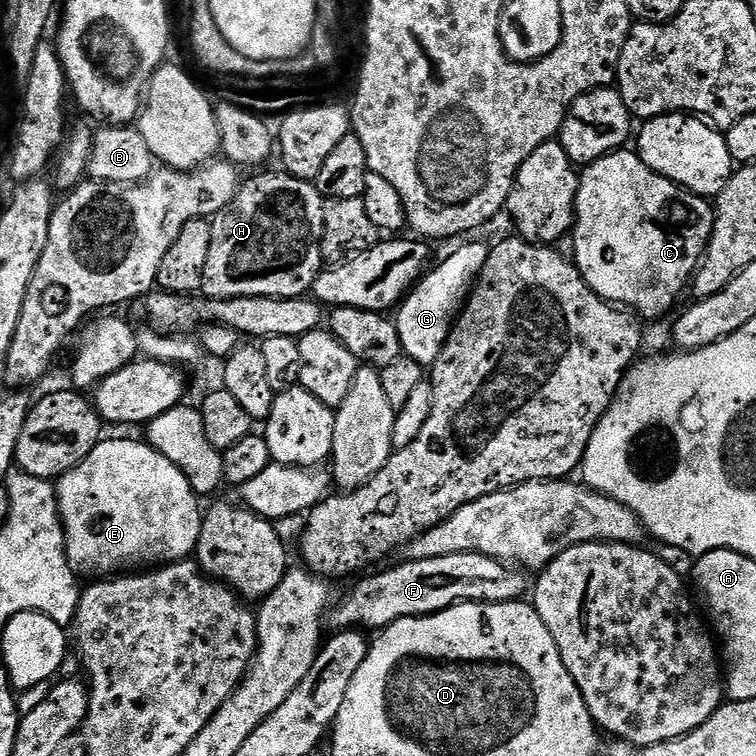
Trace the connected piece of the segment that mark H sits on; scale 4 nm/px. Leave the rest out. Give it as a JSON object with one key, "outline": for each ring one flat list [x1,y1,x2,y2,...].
{"outline":[[277,170,277,172,264,172,261,171,259,174,261,176,256,176,253,180,245,179,240,185,240,191,236,193,234,199,232,199,222,211,217,212,215,216,211,217,210,223,212,226,212,241,210,242,210,254,206,258,206,270,204,271,204,277,202,278,202,292,205,297,211,298,213,300,225,300,226,298,242,298,243,296,265,296,266,298,298,298,299,296,307,297,311,293,314,282,320,277,322,271,322,261,324,255,320,249,320,237,324,235,324,201,325,197,320,195,318,189,316,189,315,183,309,182,307,180,299,180,293,176,288,175,287,172,283,170]]}

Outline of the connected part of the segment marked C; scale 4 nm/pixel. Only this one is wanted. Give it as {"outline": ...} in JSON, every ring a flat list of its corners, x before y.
{"outline":[[632,150,612,152,609,156,598,158,587,165,579,177,574,221,574,263,582,278,603,300,635,310,645,321,666,315,675,306,676,299,686,292,704,259,704,252,712,239,713,205,705,197,681,188,650,170,650,166,646,166,646,162,642,162]]}

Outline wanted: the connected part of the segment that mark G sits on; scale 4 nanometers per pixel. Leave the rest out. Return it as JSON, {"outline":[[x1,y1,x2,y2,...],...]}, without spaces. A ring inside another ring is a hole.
{"outline":[[464,244,456,248,436,269,429,271,408,293,395,315,398,338,404,347,403,355,414,362,431,366,438,358,446,338,452,333,453,323,463,309,474,285,476,277,486,266,489,245]]}

